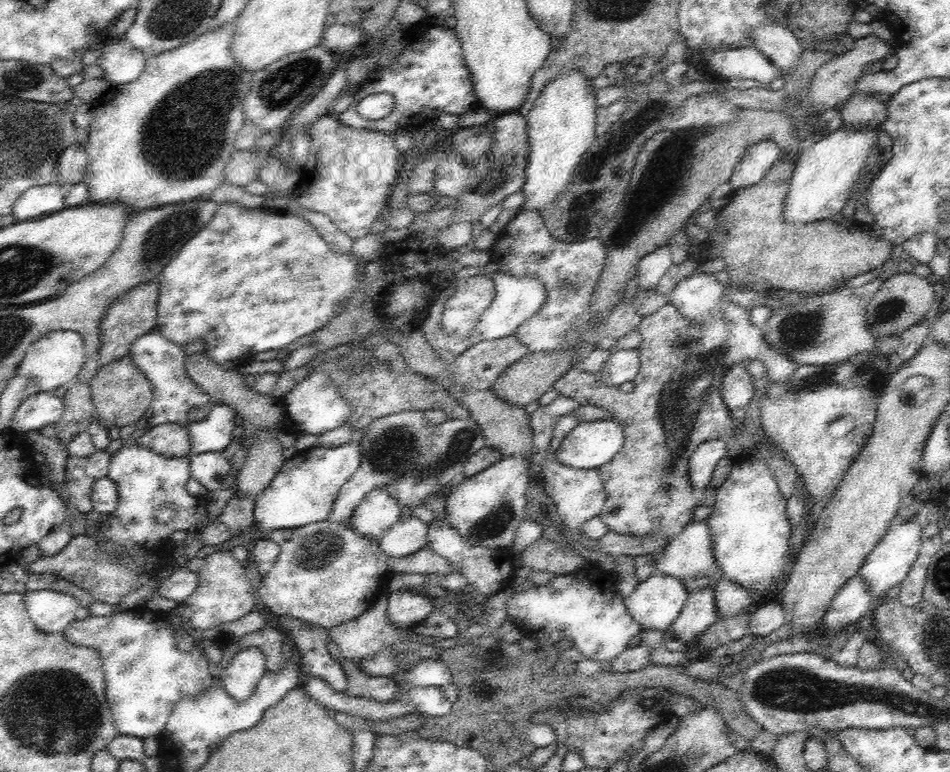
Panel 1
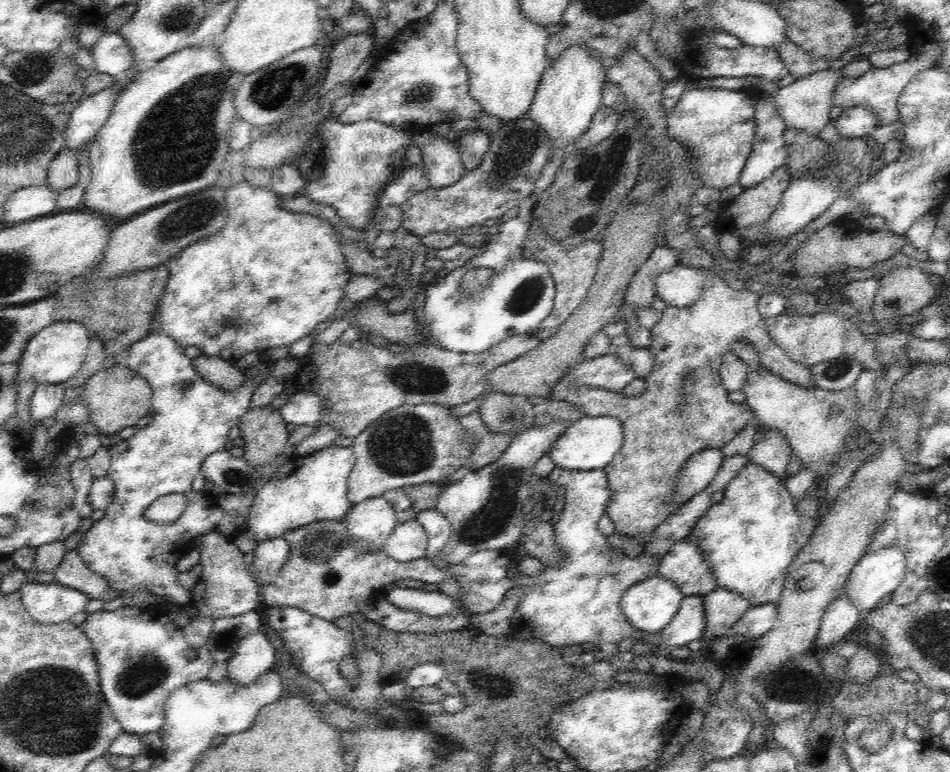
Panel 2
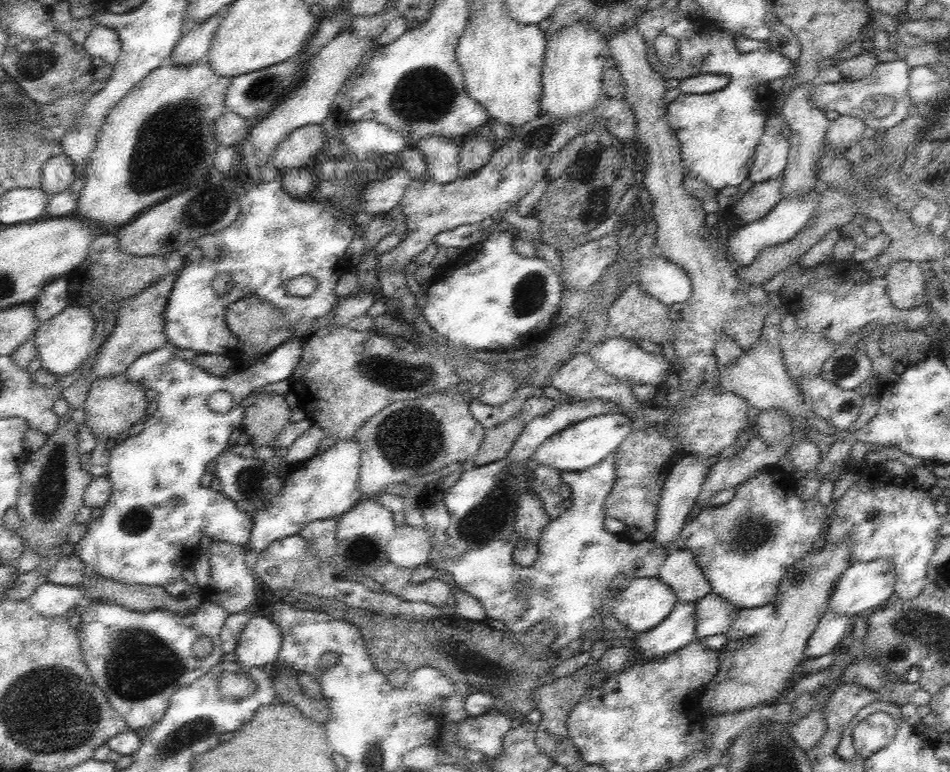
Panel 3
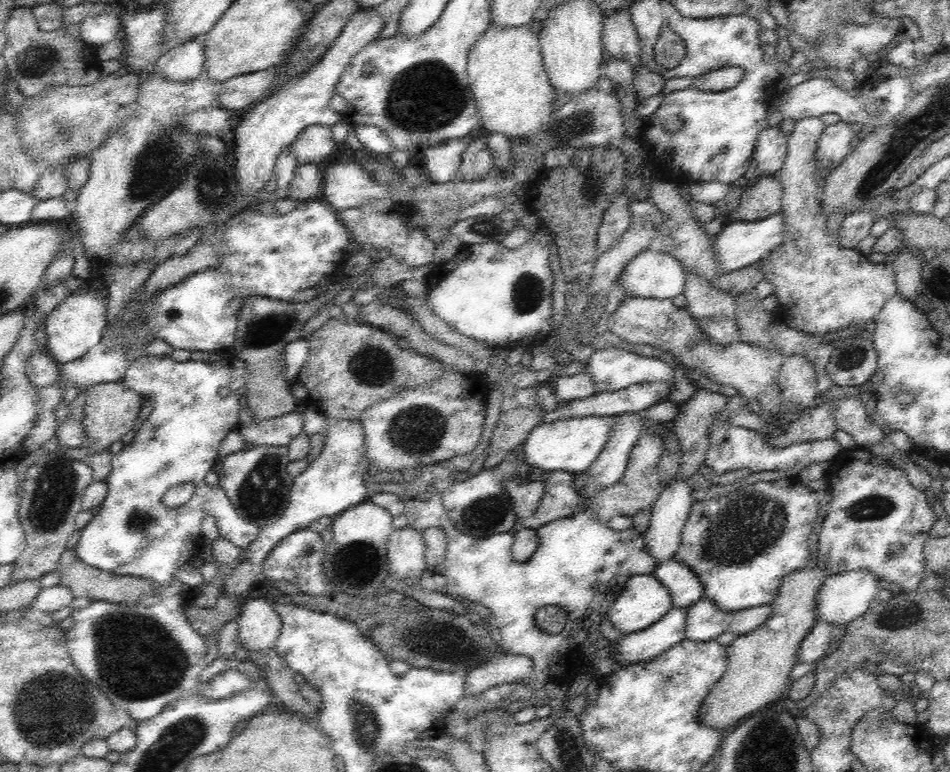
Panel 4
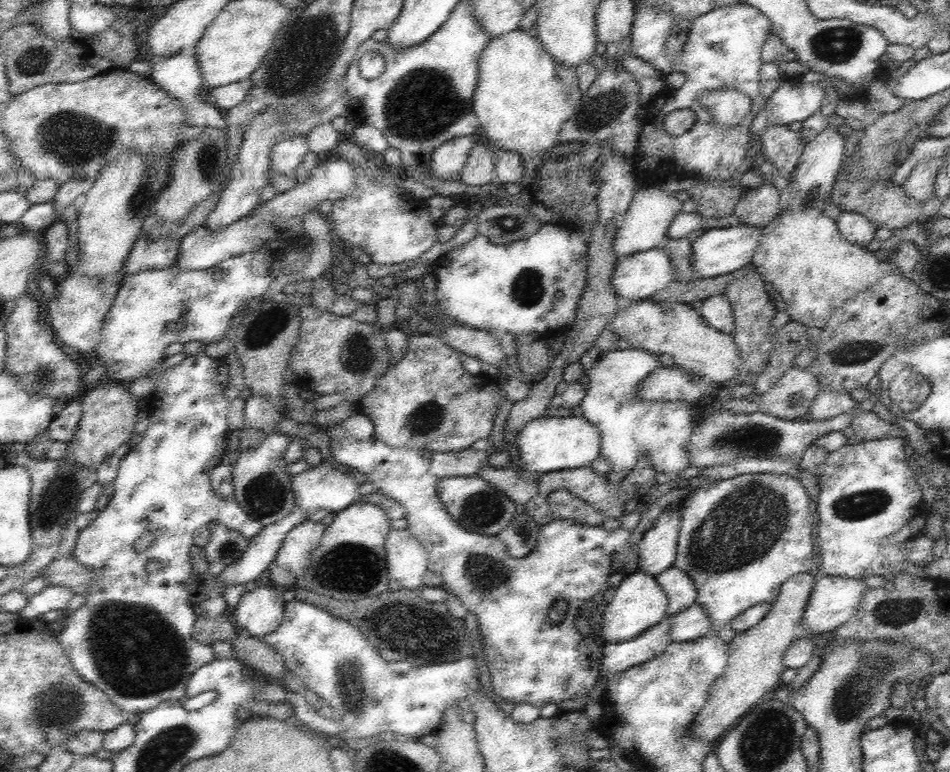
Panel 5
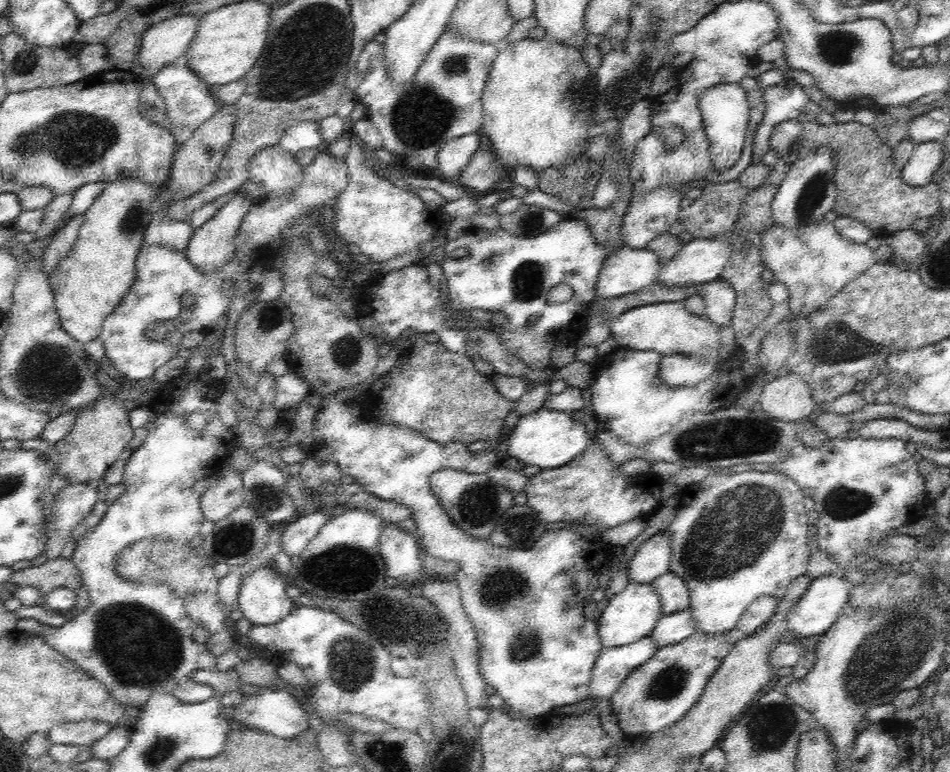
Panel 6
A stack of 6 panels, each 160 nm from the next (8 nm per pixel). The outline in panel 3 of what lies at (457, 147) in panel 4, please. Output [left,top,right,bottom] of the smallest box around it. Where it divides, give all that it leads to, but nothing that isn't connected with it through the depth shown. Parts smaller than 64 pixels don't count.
[417,136,460,184]

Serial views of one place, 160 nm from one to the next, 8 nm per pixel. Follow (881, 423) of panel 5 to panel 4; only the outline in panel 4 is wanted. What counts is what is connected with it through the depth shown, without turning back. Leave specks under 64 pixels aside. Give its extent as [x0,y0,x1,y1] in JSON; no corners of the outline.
[834,394,884,447]

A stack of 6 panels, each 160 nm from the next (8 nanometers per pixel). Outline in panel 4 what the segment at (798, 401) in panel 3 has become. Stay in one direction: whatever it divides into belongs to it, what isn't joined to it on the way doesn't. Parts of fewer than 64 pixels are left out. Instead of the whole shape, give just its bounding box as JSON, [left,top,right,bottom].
[608,296,785,400]

